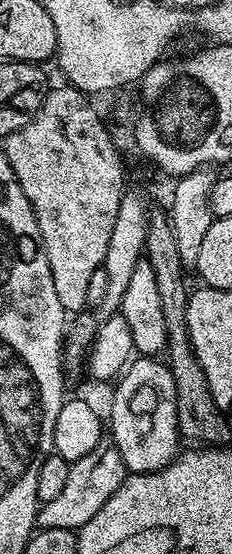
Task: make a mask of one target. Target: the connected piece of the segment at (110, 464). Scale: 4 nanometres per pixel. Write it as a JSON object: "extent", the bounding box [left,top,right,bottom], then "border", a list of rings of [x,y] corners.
{"extent":[36,441,126,529],"border":[[[108,441],[100,442],[92,452],[86,453],[78,462],[72,464],[70,478],[66,480],[66,489],[62,489],[57,499],[43,504],[36,513],[36,526],[45,527],[70,527],[78,529],[110,501],[110,497],[123,485],[126,478],[126,468],[122,457],[115,445]]]}

